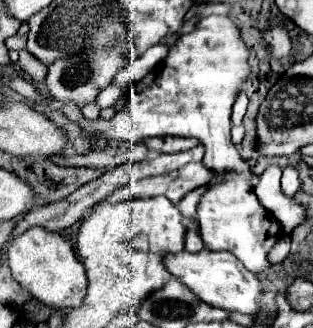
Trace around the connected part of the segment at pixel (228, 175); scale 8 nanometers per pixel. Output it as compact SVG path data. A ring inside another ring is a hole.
M207 16L199 20L193 32L183 34L177 40L155 70L130 86L125 107L111 120L97 118L87 122L83 118L79 126L87 132L99 132L107 140L129 144L139 144L147 136L165 134L197 138L205 146L203 164L225 176L221 184L211 186L203 194L197 206L199 234L209 250L231 252L248 270L258 273L269 268L267 252L277 240L273 232L279 230L279 222L257 202L257 196L253 194L257 176L249 172L247 162L241 160L229 136L231 106L239 86L247 82L247 78L247 48L241 42L237 26L227 16Z

